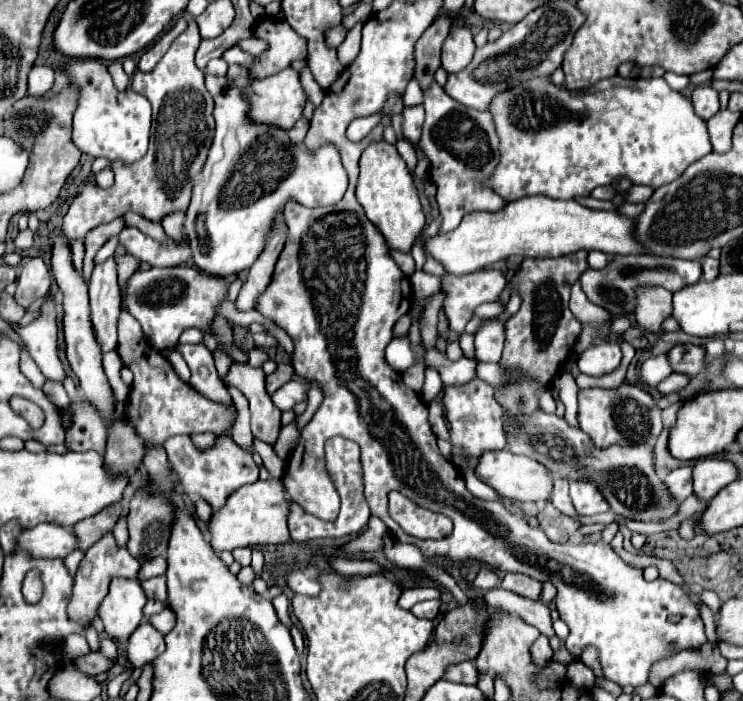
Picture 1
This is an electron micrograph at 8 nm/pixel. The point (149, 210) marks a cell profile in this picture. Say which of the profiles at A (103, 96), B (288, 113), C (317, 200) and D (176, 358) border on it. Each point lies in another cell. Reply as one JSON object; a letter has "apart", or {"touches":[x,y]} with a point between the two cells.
{"A":{"touches":[149,129]},"B":"apart","C":{"touches":[213,132]},"D":"apart"}

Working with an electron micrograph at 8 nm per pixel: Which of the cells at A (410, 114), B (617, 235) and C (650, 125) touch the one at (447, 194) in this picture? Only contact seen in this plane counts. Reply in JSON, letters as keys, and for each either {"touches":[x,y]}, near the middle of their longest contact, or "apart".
{"A":{"touches":[422,123]},"B":{"touches":[471,212]},"C":{"touches":[498,160]}}

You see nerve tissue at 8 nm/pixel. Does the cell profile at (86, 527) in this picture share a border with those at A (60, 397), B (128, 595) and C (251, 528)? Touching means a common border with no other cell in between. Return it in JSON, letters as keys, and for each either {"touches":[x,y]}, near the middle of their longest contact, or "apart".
{"A":"apart","B":"apart","C":"apart"}

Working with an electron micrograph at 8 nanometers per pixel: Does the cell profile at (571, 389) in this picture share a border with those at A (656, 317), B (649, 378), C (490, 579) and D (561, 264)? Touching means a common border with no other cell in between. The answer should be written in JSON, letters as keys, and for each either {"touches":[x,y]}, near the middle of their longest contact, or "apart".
{"A":"apart","B":"apart","C":"apart","D":{"touches":[552,376]}}

